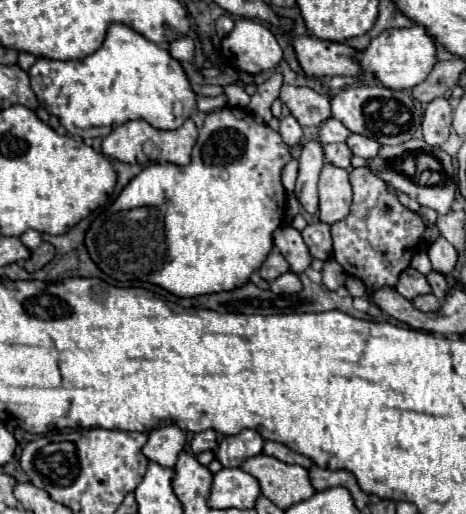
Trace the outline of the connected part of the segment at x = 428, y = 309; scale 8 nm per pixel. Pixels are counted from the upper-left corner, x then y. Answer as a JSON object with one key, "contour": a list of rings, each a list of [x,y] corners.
{"contour":[[[433,293],[429,295],[421,295],[413,301],[413,305],[419,309],[419,311],[425,311],[425,313],[435,313],[437,309],[441,309],[441,301],[437,297],[433,297]]]}

